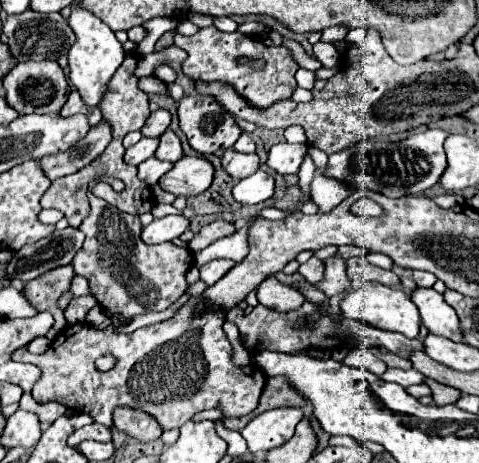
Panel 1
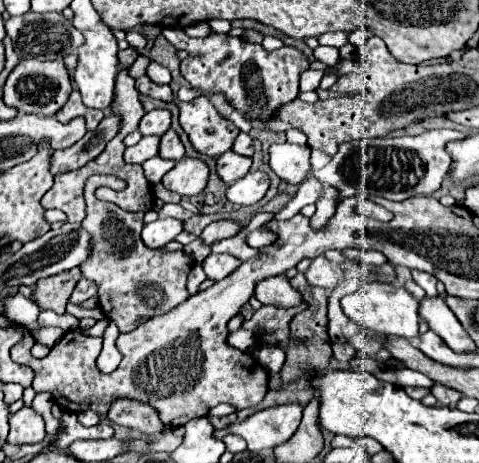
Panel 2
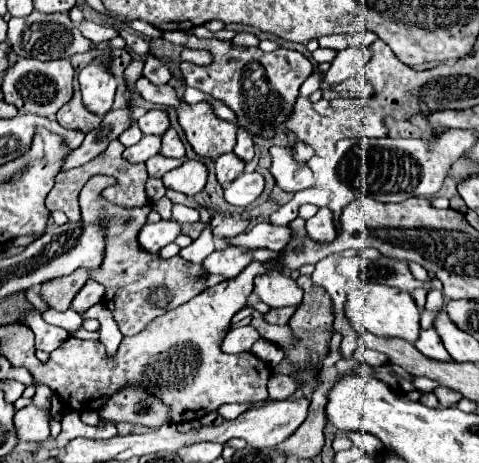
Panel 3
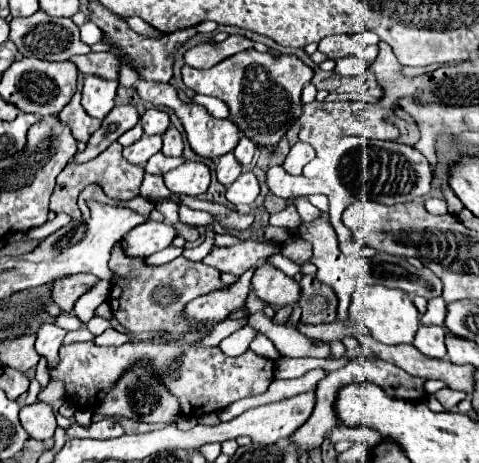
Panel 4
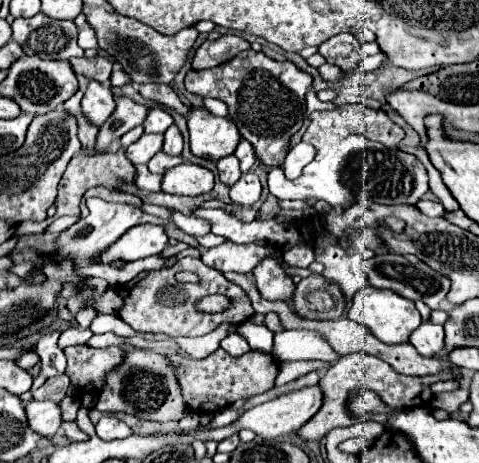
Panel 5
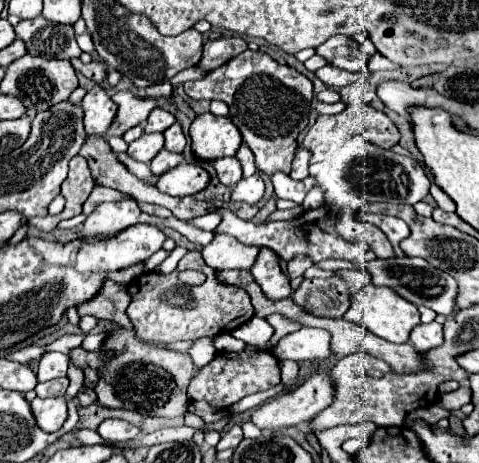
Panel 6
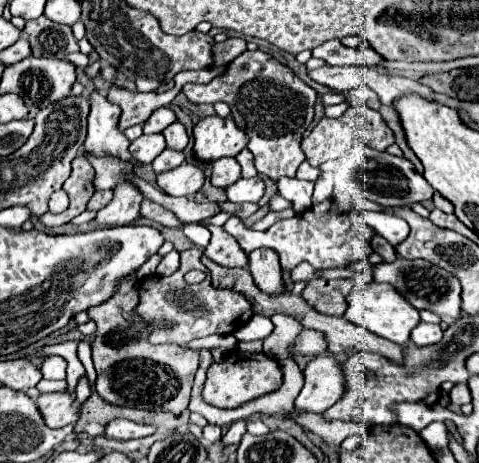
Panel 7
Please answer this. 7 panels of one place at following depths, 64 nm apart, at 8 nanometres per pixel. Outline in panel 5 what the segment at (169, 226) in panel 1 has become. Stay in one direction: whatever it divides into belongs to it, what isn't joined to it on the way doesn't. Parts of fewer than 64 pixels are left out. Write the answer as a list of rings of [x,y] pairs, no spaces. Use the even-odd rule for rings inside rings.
[[[140,224],[132,226],[116,244],[108,246],[104,252],[98,254],[98,262],[102,264],[114,264],[118,260],[132,262],[138,258],[148,258],[154,254],[160,254],[168,246],[168,236],[162,226],[154,224]]]

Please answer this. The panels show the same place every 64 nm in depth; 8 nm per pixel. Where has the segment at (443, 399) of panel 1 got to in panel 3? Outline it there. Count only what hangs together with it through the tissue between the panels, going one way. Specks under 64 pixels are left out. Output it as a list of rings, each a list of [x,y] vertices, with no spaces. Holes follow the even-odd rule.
[[[438,386],[438,388],[434,390],[434,394],[436,394],[436,398],[438,398],[440,406],[444,406],[444,408],[458,404],[458,402],[460,402],[460,398],[462,398],[462,394],[460,394],[460,392],[454,392],[454,390],[444,388],[444,386]]]

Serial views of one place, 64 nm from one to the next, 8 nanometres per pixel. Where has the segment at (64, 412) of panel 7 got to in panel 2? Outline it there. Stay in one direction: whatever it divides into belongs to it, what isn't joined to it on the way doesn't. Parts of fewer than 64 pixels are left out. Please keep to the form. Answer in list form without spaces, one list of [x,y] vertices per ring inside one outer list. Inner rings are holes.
[[[22,408],[10,416],[10,444],[38,444],[46,438],[42,416],[34,408]]]

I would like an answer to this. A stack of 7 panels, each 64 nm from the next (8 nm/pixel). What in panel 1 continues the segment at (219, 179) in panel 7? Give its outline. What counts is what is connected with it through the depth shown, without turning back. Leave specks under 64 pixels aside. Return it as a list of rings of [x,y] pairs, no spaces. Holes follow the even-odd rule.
[[[228,148],[222,154],[222,168],[234,180],[242,180],[242,178],[250,176],[252,172],[256,172],[260,168],[260,162],[258,162],[256,154],[240,154],[240,152]]]

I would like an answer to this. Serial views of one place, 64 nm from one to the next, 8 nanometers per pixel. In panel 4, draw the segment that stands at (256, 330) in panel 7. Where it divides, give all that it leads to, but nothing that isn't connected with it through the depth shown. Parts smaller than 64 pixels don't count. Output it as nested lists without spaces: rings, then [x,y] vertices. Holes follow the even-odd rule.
[[[262,332],[256,334],[256,338],[254,338],[252,344],[250,344],[250,350],[254,350],[256,354],[260,354],[260,356],[264,356],[264,358],[278,360],[278,352],[276,352],[274,344],[272,344],[272,342],[262,334]]]

